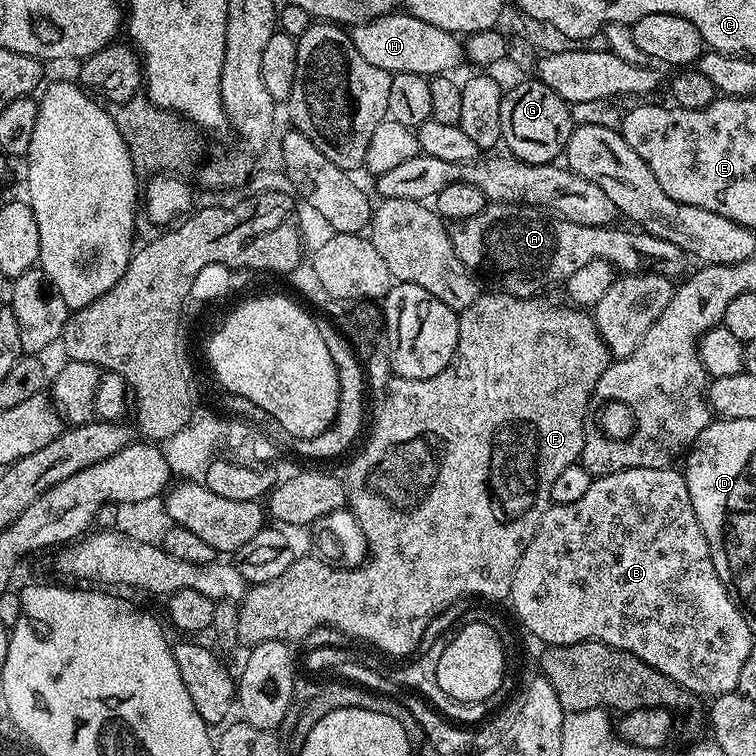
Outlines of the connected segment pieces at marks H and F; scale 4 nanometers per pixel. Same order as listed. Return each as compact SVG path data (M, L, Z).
M393 10L386 16L368 20L364 24L353 24L350 35L354 42L354 50L370 62L370 66L378 66L378 70L386 70L393 74L418 74L429 78L451 73L466 56L466 48L460 44L453 33L442 30L438 26L430 26L430 22L422 22L422 18L408 15L404 10Z
M503 290L495 291L485 291L459 313L456 352L442 371L421 380L392 378L388 384L388 393L376 412L372 433L369 434L364 449L353 458L352 465L348 468L346 504L366 534L370 553L368 559L359 568L338 568L329 566L315 555L301 555L292 563L290 570L286 570L286 574L278 574L278 578L270 582L251 585L238 604L238 637L241 641L245 640L245 645L279 640L304 642L312 631L326 626L336 628L348 638L357 636L358 639L381 648L388 656L408 656L416 647L421 647L428 624L456 600L475 598L474 596L489 596L492 600L500 600L511 593L518 562L542 522L542 514L546 514L552 504L554 478L558 478L566 466L580 460L584 449L584 424L590 418L592 392L598 386L598 378L602 378L608 369L610 353L606 342L600 337L595 315L591 311L567 303L547 304L540 300L544 298L511 296Z

